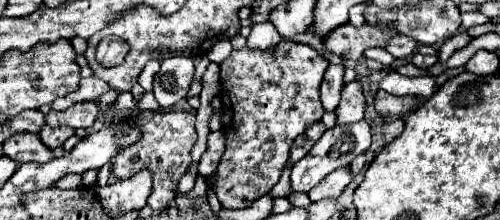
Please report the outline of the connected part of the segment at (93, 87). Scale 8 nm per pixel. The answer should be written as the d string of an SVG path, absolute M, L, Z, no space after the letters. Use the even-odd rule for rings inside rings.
M90 76L90 78L82 78L80 80L80 88L60 100L54 100L52 102L52 108L54 110L66 110L68 106L76 104L76 102L84 102L84 100L96 100L100 98L104 92L108 92L108 84L104 84L104 80L96 78L96 76Z

